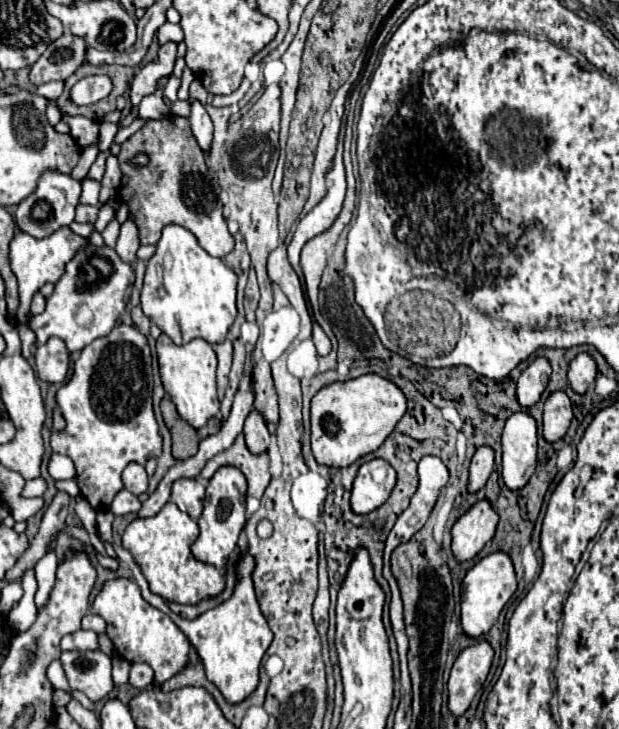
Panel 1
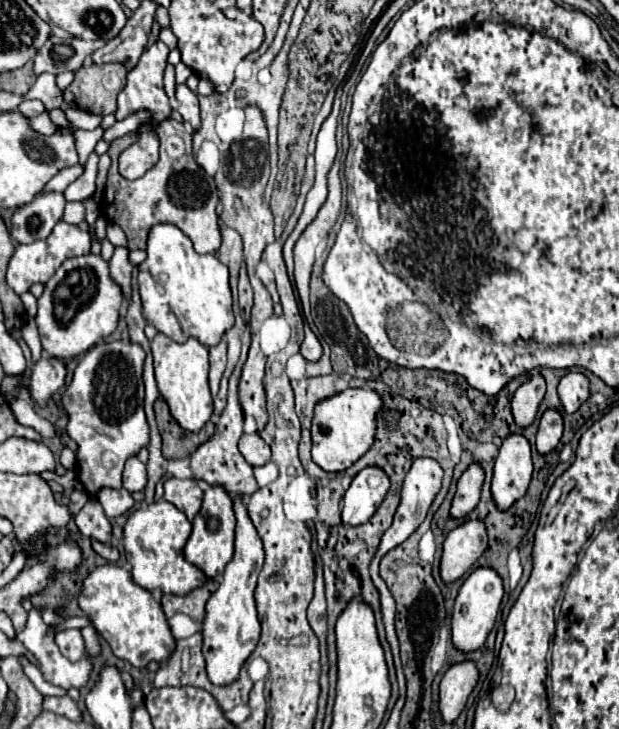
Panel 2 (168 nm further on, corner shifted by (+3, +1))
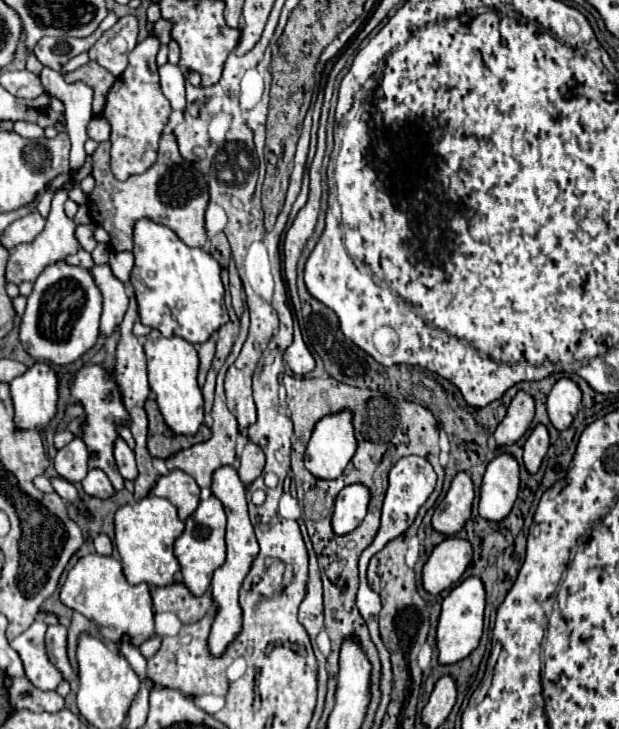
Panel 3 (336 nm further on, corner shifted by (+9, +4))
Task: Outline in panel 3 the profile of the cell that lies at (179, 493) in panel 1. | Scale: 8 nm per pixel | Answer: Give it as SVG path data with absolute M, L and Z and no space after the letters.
M171 470L167 476L161 476L153 488L153 494L175 504L181 520L187 520L199 504L199 486L183 470Z

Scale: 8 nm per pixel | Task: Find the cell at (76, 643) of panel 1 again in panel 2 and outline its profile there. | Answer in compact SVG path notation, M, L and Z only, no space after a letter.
M67 629L61 633L55 633L55 643L59 645L61 653L71 661L79 661L85 653L85 643L79 629Z

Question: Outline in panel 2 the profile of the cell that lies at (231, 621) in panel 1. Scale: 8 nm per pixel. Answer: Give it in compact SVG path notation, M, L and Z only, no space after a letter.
M239 495L233 497L233 511L235 511L235 519L237 519L235 555L233 555L231 563L225 567L219 589L207 601L207 617L203 621L203 629L201 629L207 673L209 673L211 683L215 683L215 685L229 685L237 679L239 669L243 667L245 659L253 653L253 649L259 641L259 635L261 635L261 625L257 619L253 591L257 585L257 575L263 567L263 543L261 543L261 537L257 535L257 529L251 523L247 507L243 505Z

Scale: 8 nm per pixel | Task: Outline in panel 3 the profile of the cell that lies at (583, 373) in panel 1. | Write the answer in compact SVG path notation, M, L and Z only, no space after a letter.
M561 378L555 382L547 396L547 414L557 430L571 426L573 416L581 404L581 390L571 378Z

